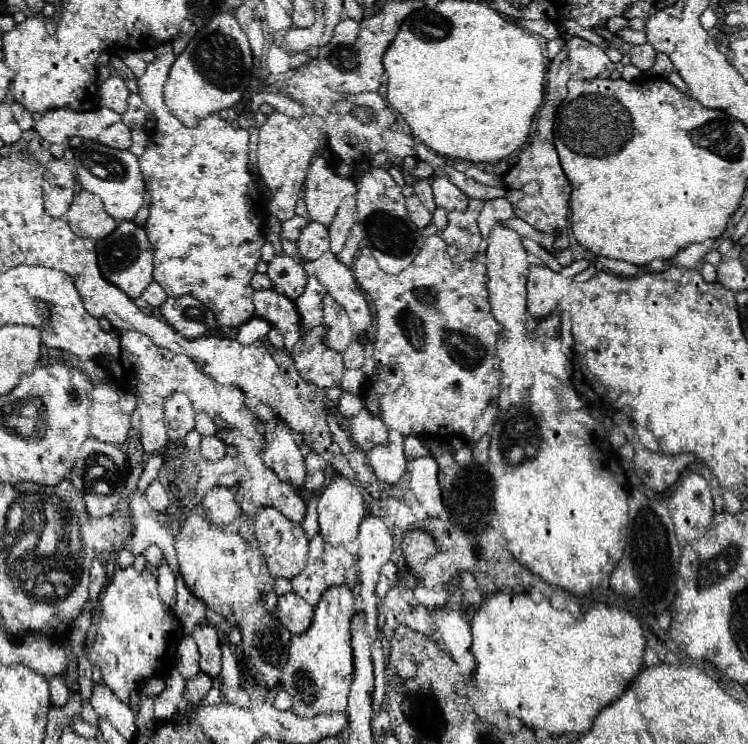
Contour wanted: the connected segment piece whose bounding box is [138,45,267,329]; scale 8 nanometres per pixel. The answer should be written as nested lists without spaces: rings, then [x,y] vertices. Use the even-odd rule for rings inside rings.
[[[162,45],[154,53],[158,53],[156,61],[148,65],[142,77],[138,77],[140,95],[150,113],[156,117],[154,133],[148,139],[144,155],[140,157],[144,173],[144,191],[148,195],[152,193],[146,233],[154,251],[154,281],[160,283],[168,297],[190,295],[198,301],[204,301],[204,305],[208,305],[208,309],[212,309],[216,317],[216,327],[238,329],[256,315],[252,303],[254,289],[250,287],[250,281],[256,273],[256,265],[260,261],[260,247],[264,243],[262,229],[265,219],[262,216],[266,216],[267,212],[264,211],[266,203],[262,202],[266,201],[266,197],[248,169],[248,166],[257,163],[257,136],[260,128],[244,130],[232,127],[218,113],[208,115],[196,127],[188,127],[182,121],[174,119],[162,99],[162,89],[176,57],[172,55],[170,45]]]

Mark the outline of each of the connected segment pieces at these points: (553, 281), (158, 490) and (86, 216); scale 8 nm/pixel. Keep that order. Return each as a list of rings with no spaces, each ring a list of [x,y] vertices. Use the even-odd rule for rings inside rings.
[[[534,265],[528,281],[528,313],[538,321],[550,317],[556,311],[560,289],[566,285],[560,273],[554,273],[546,265]]]
[[[154,481],[154,483],[148,487],[146,499],[148,499],[150,507],[156,509],[156,511],[166,511],[166,509],[170,507],[170,497],[168,497],[168,493],[166,493],[166,489],[162,487],[160,481]]]
[[[90,191],[78,193],[64,219],[76,235],[88,239],[104,239],[118,227],[118,223],[104,211],[100,197]]]

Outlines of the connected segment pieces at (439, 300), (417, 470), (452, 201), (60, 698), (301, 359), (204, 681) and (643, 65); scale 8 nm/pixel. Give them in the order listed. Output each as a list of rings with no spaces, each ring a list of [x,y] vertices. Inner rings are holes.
[[[432,235],[428,239],[424,239],[422,249],[418,251],[418,255],[414,257],[412,265],[408,265],[408,269],[396,273],[396,275],[388,275],[384,273],[378,265],[374,257],[364,257],[360,255],[352,267],[354,277],[358,281],[358,285],[362,287],[362,291],[366,291],[370,295],[370,299],[374,301],[376,307],[376,343],[374,343],[374,359],[378,363],[396,363],[398,367],[402,367],[402,385],[400,391],[388,393],[382,397],[382,421],[394,429],[400,431],[402,435],[422,435],[422,433],[436,433],[436,435],[452,435],[452,437],[460,437],[466,443],[476,443],[482,435],[490,433],[494,417],[498,413],[496,409],[496,397],[500,391],[500,357],[498,357],[498,347],[496,347],[496,335],[500,331],[498,321],[490,315],[490,305],[486,299],[486,265],[480,263],[478,259],[466,259],[462,263],[454,263],[452,257],[446,251],[446,243],[438,237]]]
[[[430,455],[410,459],[408,473],[410,473],[410,491],[422,503],[426,515],[438,517],[442,511],[442,501],[440,501],[440,487],[436,481],[436,473],[438,473],[436,459]]]
[[[440,173],[434,175],[432,177],[432,189],[434,189],[434,195],[436,195],[436,205],[444,207],[446,211],[466,209],[468,197],[446,175],[440,175]]]
[[[64,677],[50,679],[50,703],[54,707],[64,707],[70,701],[70,689],[64,681]]]
[[[322,327],[304,333],[302,339],[294,345],[292,355],[294,355],[296,371],[302,379],[322,389],[340,387],[344,361],[340,353],[324,347]]]
[[[200,672],[200,675],[198,675],[196,679],[188,681],[184,697],[186,697],[188,703],[200,703],[200,701],[208,695],[208,691],[210,691],[212,687],[214,687],[214,685],[212,685],[212,679],[210,679],[208,675]]]
[[[642,43],[642,45],[630,47],[632,65],[636,65],[640,71],[648,71],[652,67],[654,57],[656,57],[656,51],[654,51],[654,47],[650,43]]]

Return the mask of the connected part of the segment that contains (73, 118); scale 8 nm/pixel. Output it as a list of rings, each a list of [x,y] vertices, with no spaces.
[[[106,107],[84,113],[72,109],[50,109],[34,123],[34,129],[46,143],[66,143],[74,135],[80,135],[82,139],[96,139],[116,121],[118,113]]]

